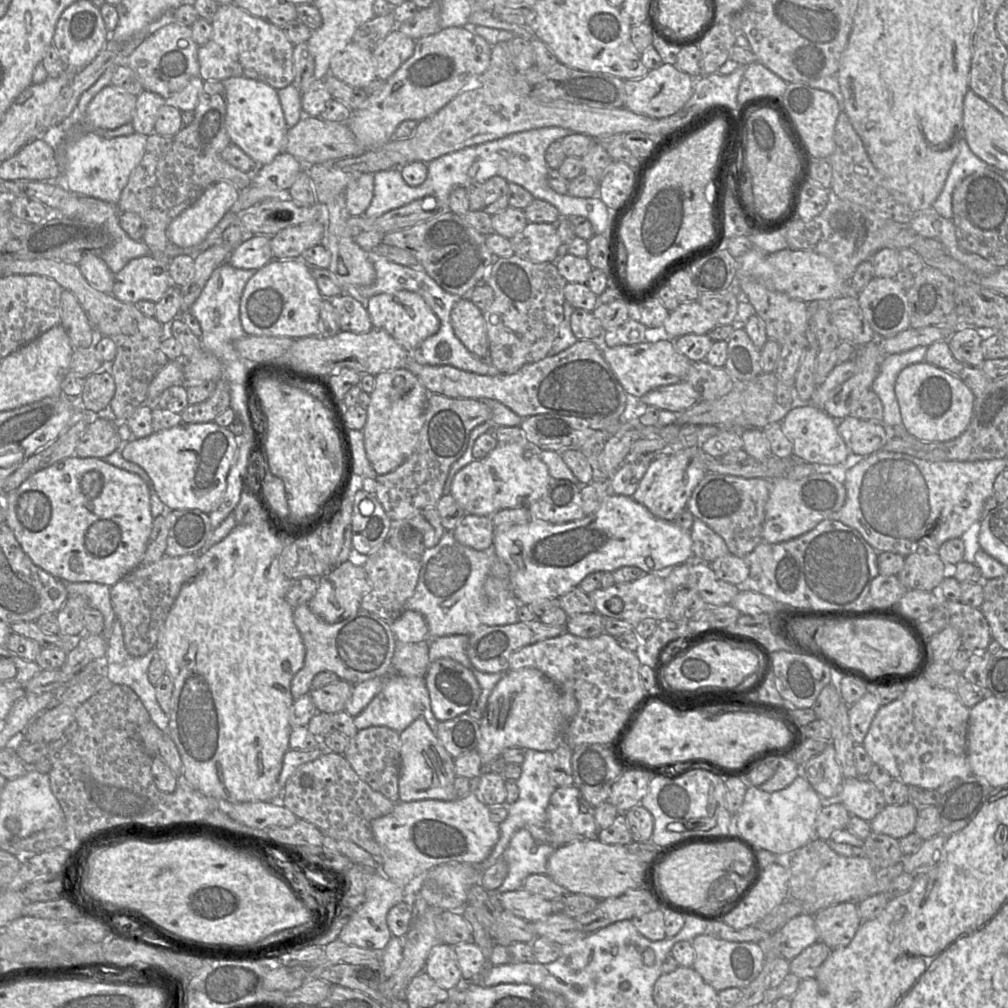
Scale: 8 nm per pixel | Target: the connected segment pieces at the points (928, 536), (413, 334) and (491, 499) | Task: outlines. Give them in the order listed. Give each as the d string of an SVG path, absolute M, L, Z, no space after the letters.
M879 450L862 459L853 460L846 467L844 486L846 488L846 500L843 507L830 515L829 519L840 521L858 531L864 540L879 552L891 552L908 556L912 553L938 553L940 546L947 540L960 538L962 534L975 522L980 522L984 516L984 504L993 496L993 488L996 477L1007 467L1005 458L979 460L979 461L927 461L899 452Z
M400 290L381 293L368 299L368 313L374 328L385 330L408 351L415 350L440 327L440 320L424 299L415 292Z
M528 441L498 444L488 455L475 459L454 476L450 494L467 514L492 516L507 508L528 507L546 493L551 476L547 465Z

